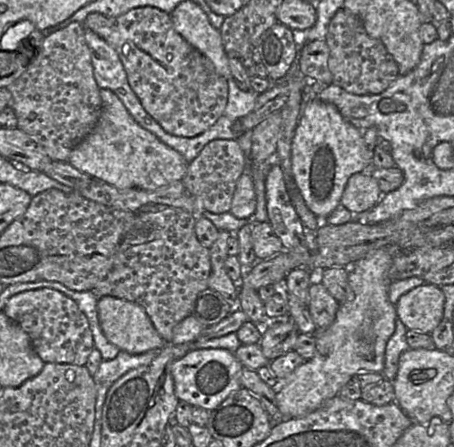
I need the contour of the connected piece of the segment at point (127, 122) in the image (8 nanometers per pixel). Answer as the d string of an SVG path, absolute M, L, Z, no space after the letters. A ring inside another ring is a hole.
M100 89L102 111L93 130L72 150L67 162L79 171L100 179L118 189L155 190L182 180L188 162L182 154L141 127L117 95Z

